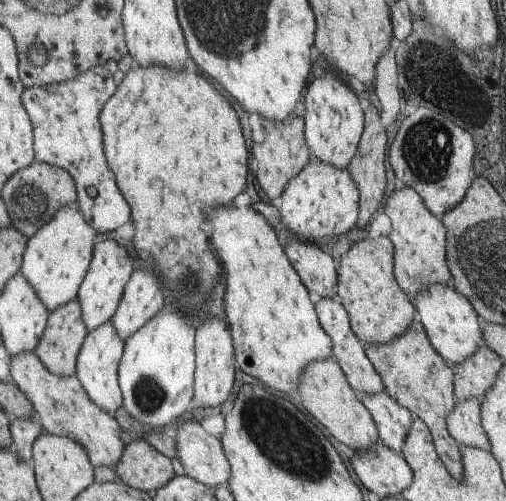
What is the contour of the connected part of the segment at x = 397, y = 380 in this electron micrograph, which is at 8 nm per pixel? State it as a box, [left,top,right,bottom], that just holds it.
[366,319,462,480]

